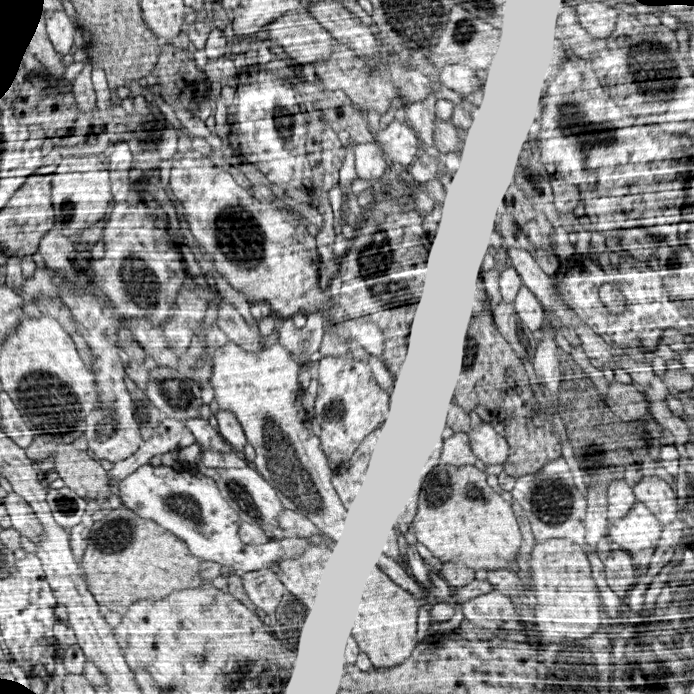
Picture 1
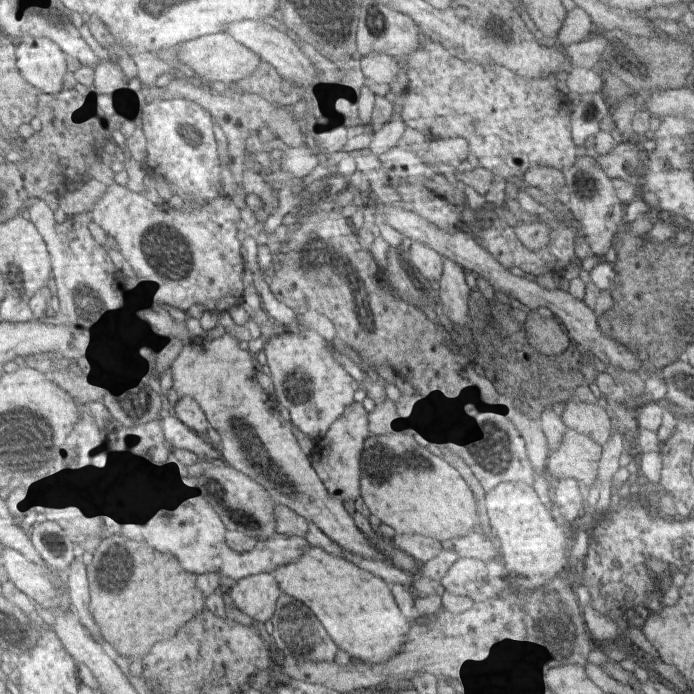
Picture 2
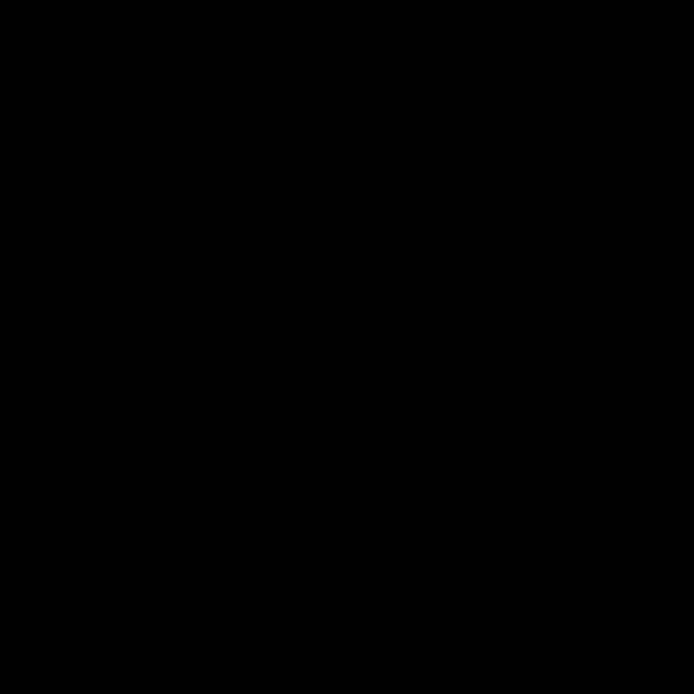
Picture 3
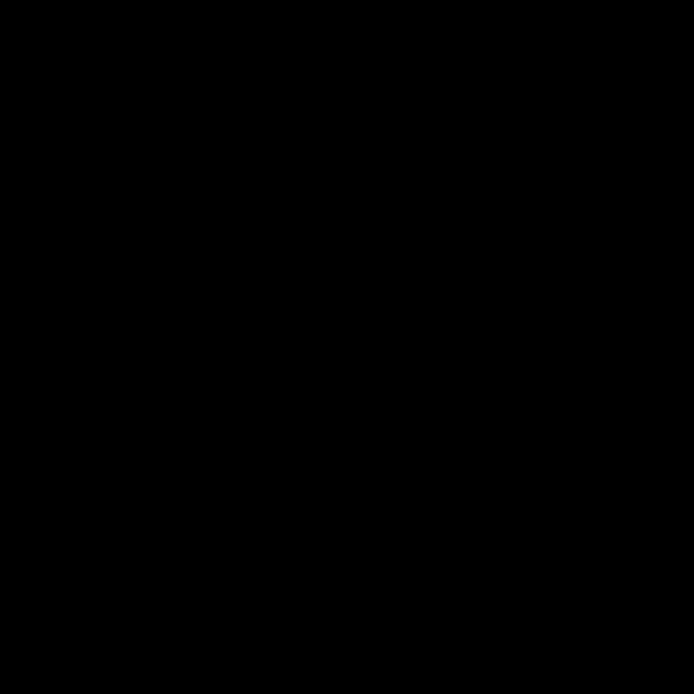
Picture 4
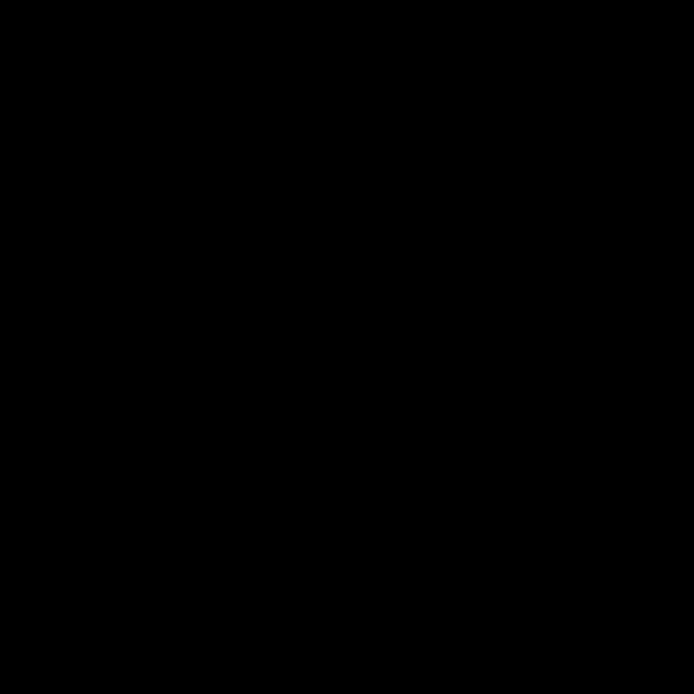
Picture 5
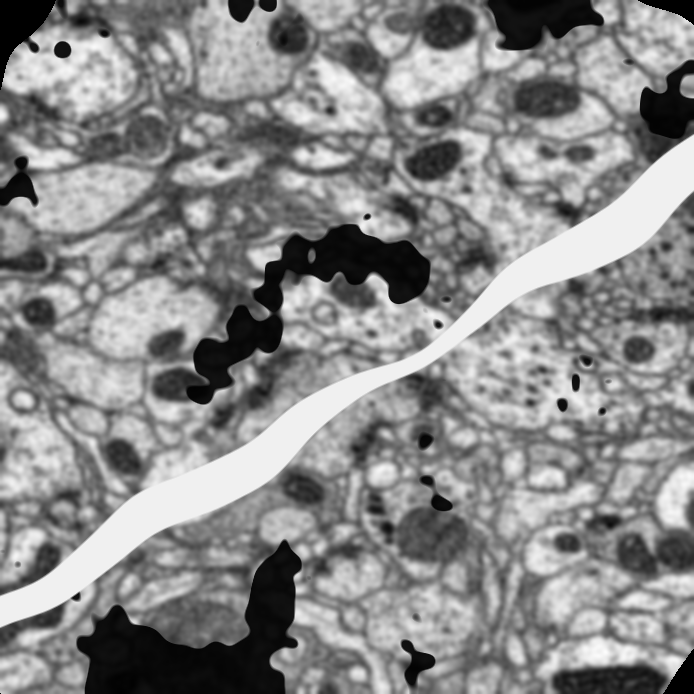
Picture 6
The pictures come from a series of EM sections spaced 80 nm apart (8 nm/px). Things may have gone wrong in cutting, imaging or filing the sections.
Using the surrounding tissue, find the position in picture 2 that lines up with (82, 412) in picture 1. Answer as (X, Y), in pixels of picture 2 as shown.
(48, 438)

